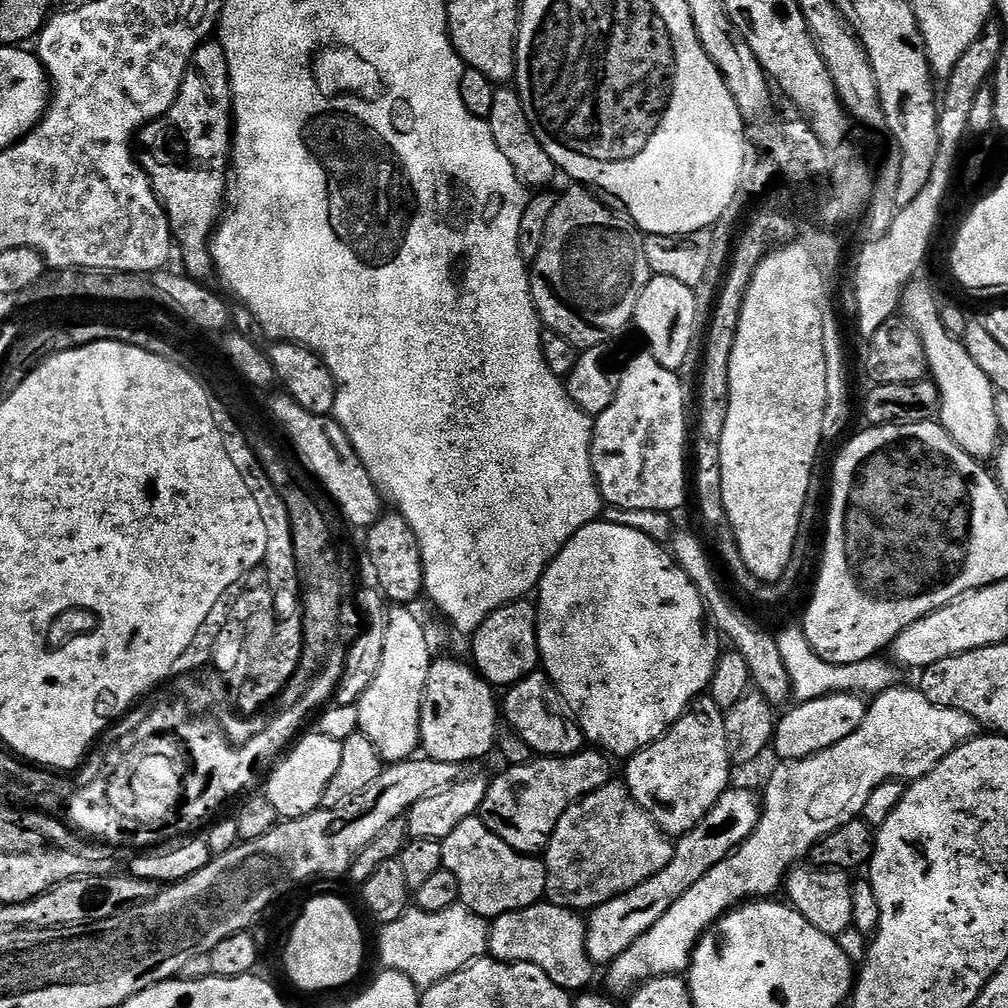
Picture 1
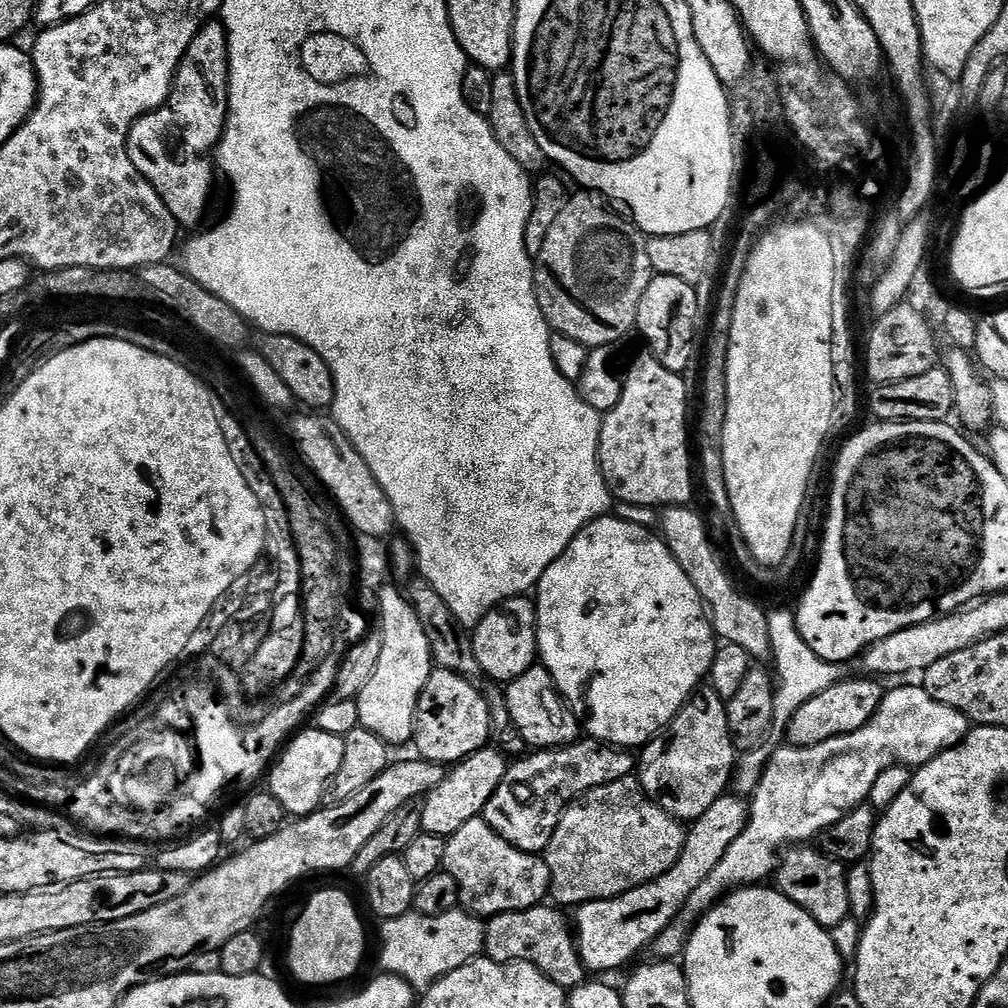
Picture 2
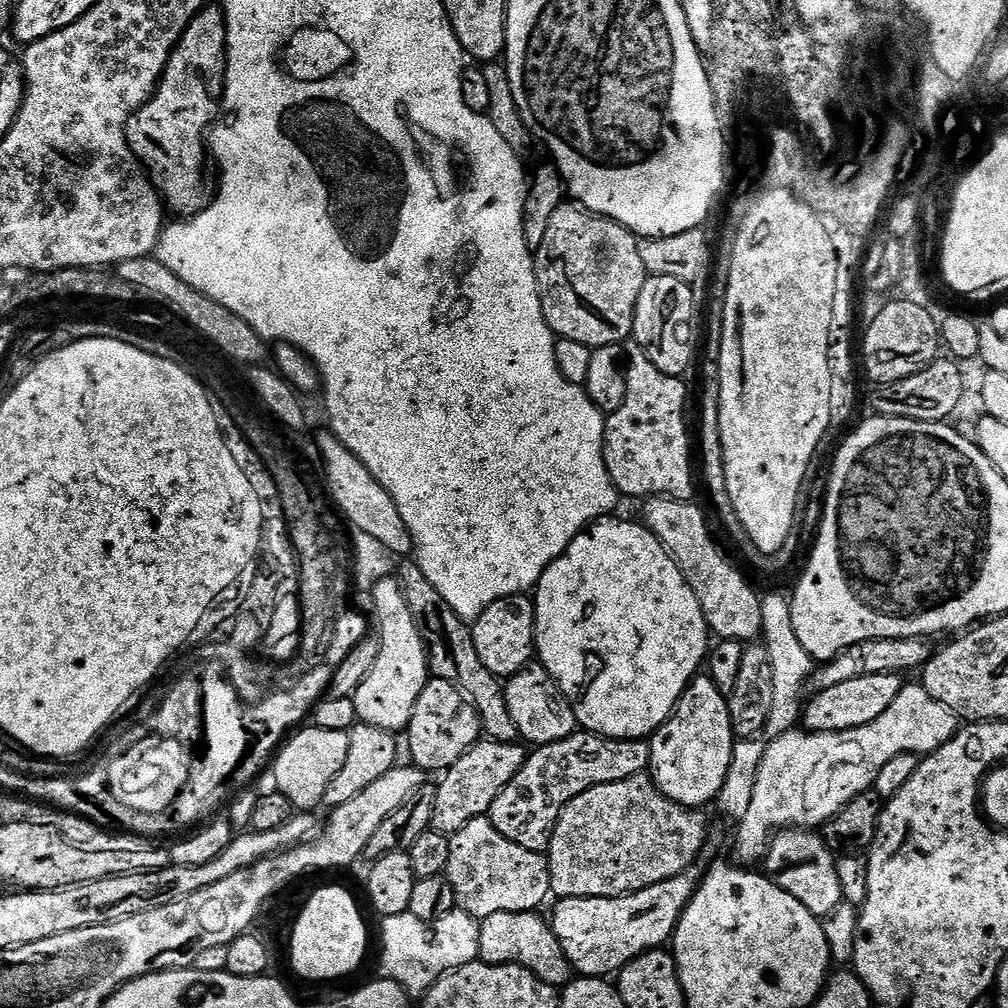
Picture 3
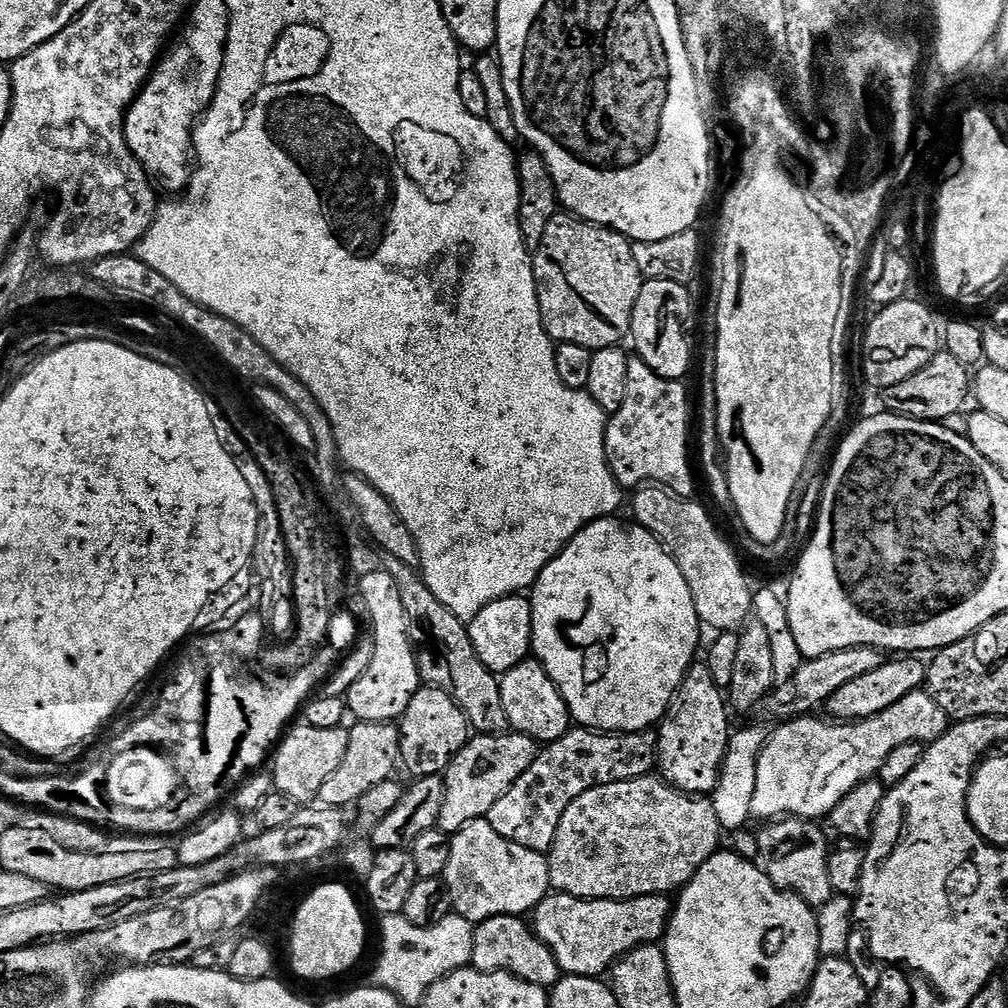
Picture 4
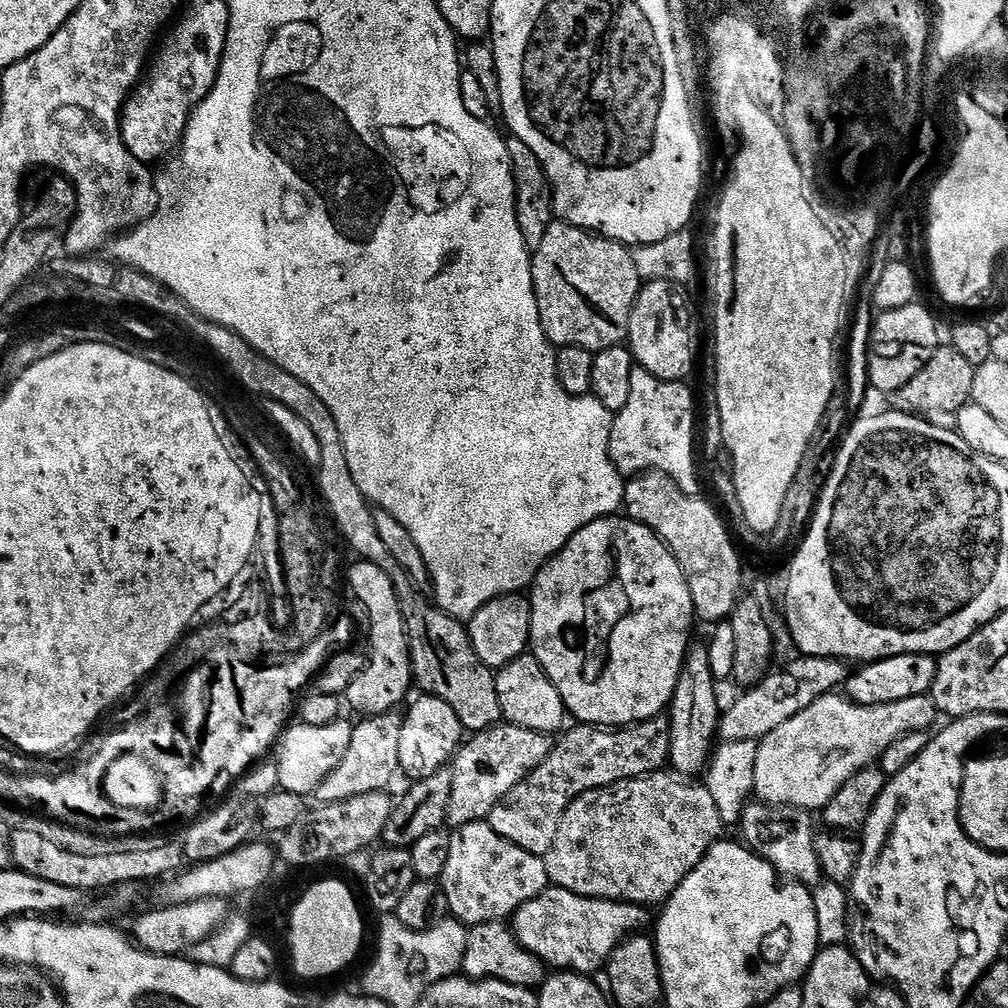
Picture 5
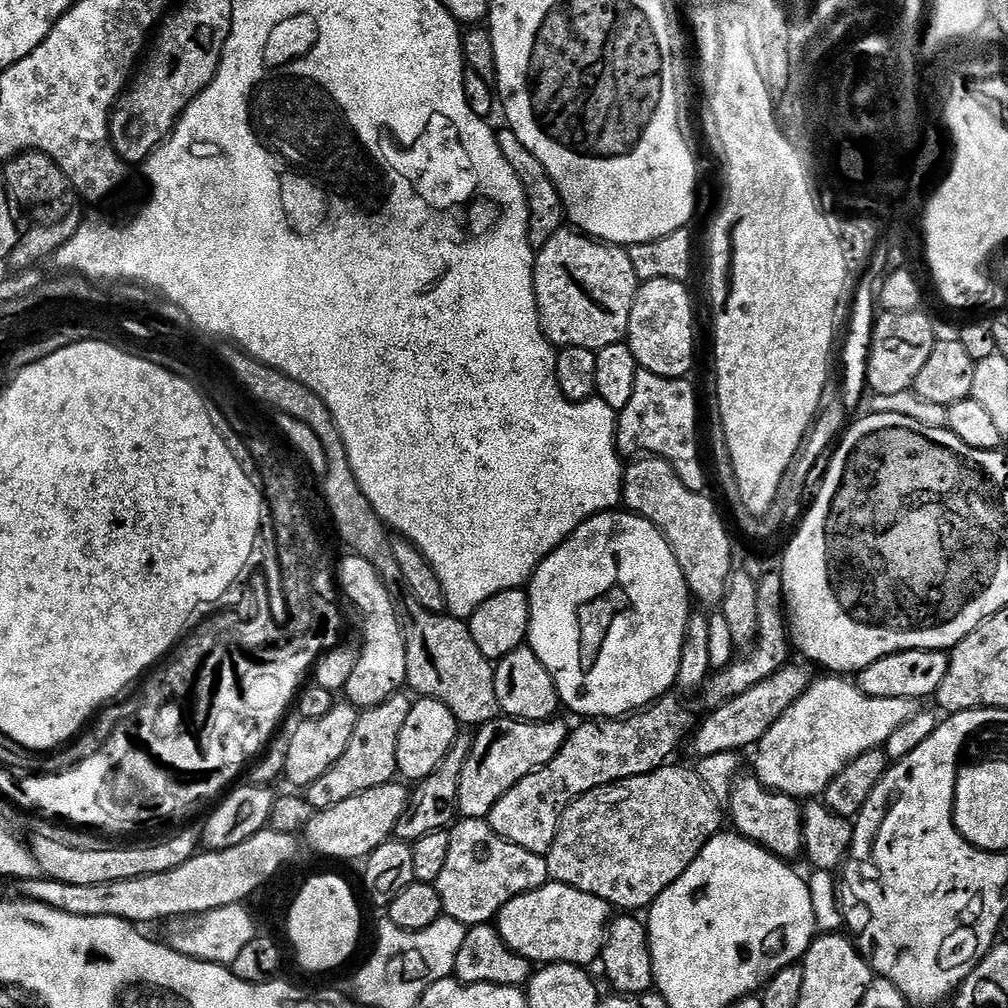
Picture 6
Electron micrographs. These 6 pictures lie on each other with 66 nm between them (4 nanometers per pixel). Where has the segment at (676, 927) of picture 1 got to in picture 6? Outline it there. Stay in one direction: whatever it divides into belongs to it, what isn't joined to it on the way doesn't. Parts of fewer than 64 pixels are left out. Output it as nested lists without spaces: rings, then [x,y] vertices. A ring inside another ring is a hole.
[[[828,678],[832,680],[817,679],[811,688],[804,692],[802,698],[782,714],[774,726],[760,739],[756,752],[757,776],[767,787],[769,792],[781,792],[787,796],[797,798],[816,798],[830,786],[830,782],[850,762],[868,750],[879,748],[888,739],[898,726],[916,715],[918,704],[915,700],[906,698],[870,698],[861,692],[855,683],[847,684],[844,678]]]

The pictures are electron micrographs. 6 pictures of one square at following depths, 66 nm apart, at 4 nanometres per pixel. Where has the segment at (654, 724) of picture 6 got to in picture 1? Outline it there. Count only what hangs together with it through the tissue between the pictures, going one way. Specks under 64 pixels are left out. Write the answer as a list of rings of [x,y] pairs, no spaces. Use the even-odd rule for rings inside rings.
[[[585,750],[572,756],[542,756],[527,764],[505,767],[505,772],[489,783],[478,815],[490,831],[514,850],[525,854],[543,853],[554,834],[554,826],[558,826],[558,818],[562,818],[574,802],[614,779],[611,762],[603,751]]]

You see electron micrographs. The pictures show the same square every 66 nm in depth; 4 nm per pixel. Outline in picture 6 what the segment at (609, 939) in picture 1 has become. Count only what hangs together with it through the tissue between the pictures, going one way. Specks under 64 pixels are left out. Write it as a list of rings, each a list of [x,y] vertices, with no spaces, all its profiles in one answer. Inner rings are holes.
[[[549,882],[538,890],[522,894],[510,902],[496,917],[494,926],[500,932],[504,945],[519,956],[540,966],[574,964],[589,966],[600,959],[604,937],[613,919],[612,905],[594,894],[574,890],[574,886]]]

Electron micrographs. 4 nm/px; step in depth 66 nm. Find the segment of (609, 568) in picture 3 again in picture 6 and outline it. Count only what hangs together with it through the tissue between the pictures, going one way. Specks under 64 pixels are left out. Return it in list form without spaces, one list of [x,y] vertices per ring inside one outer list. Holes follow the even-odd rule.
[[[627,510],[599,512],[596,516],[591,516],[586,523],[578,526],[578,530],[574,530],[574,534],[570,534],[570,538],[566,538],[566,542],[562,542],[562,546],[554,549],[537,566],[536,573],[526,585],[526,591],[530,602],[527,643],[534,650],[534,654],[538,654],[542,666],[546,666],[546,670],[554,678],[561,705],[565,709],[577,712],[580,718],[615,720],[647,708],[649,704],[669,695],[677,687],[678,662],[682,662],[682,642],[686,638],[686,626],[690,615],[690,593],[686,578],[682,574],[682,566],[678,566],[678,558],[674,558],[674,550],[670,550],[664,533],[646,518],[635,516]]]

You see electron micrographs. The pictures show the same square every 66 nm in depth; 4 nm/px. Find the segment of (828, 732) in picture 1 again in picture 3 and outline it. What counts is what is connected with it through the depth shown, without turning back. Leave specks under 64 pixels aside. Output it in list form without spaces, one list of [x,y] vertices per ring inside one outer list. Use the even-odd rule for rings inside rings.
[[[866,674],[866,678],[850,678],[850,682],[842,682],[842,686],[830,686],[830,690],[822,690],[813,695],[813,700],[803,705],[802,728],[805,732],[845,732],[858,726],[866,726],[878,718],[878,714],[886,711],[886,706],[898,698],[898,694],[906,686],[906,680],[900,674]]]

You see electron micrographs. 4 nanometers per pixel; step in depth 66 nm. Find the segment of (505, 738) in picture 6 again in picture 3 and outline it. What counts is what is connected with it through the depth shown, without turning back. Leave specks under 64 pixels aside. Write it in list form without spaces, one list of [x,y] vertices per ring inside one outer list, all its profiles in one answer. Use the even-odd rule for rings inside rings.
[[[481,739],[454,766],[443,773],[441,784],[435,785],[434,812],[432,814],[431,831],[451,838],[462,826],[479,816],[487,816],[492,808],[494,798],[502,794],[502,790],[522,770],[526,752],[520,749],[519,743],[503,744],[497,740]]]

